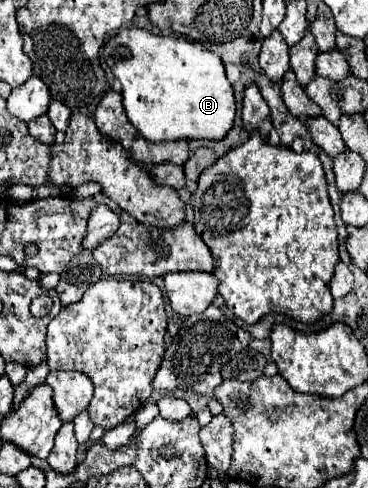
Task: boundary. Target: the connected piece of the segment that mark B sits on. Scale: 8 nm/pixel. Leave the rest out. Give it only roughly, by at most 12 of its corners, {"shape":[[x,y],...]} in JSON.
{"shape":[[126,28],[104,60],[146,140],[222,140],[222,58]]}

